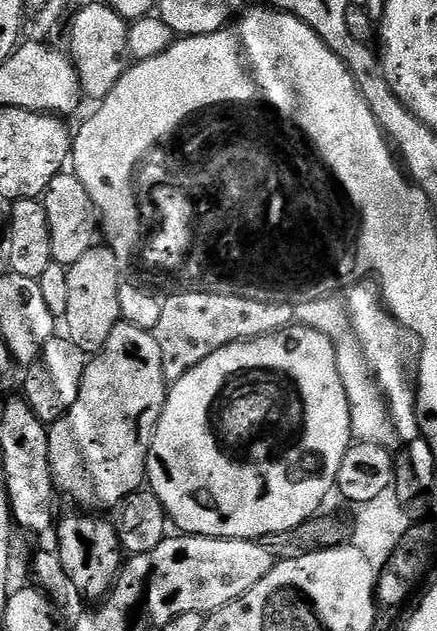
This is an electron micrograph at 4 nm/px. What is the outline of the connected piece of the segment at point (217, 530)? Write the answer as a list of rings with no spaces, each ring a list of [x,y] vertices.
[[[294,323],[287,329],[280,329],[277,333],[272,333],[266,337],[256,337],[250,341],[236,341],[227,347],[223,347],[219,351],[215,351],[215,355],[207,355],[207,359],[203,359],[203,363],[199,363],[191,371],[187,371],[187,375],[183,375],[183,379],[172,382],[168,386],[167,396],[165,399],[165,406],[163,407],[163,415],[157,424],[157,430],[153,436],[151,443],[151,451],[147,459],[147,467],[145,468],[147,474],[147,485],[152,493],[155,494],[161,501],[162,507],[166,511],[170,522],[180,528],[178,529],[186,536],[209,537],[209,538],[239,538],[241,540],[261,540],[267,535],[280,534],[282,532],[293,531],[299,528],[300,525],[314,518],[323,501],[328,497],[329,493],[333,493],[337,484],[337,476],[339,475],[339,463],[343,463],[343,455],[349,449],[351,442],[354,440],[352,433],[351,411],[347,403],[347,391],[343,391],[343,379],[337,370],[337,356],[335,349],[327,335],[323,335],[319,331],[315,331],[311,327]]]

